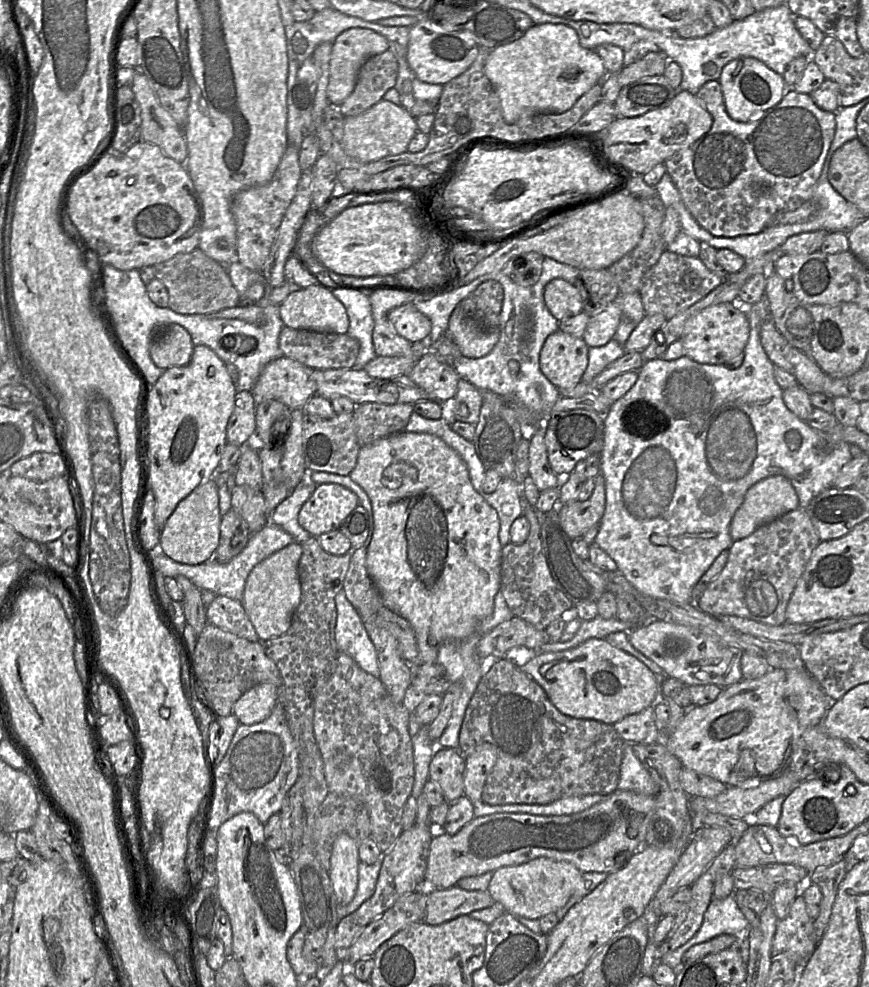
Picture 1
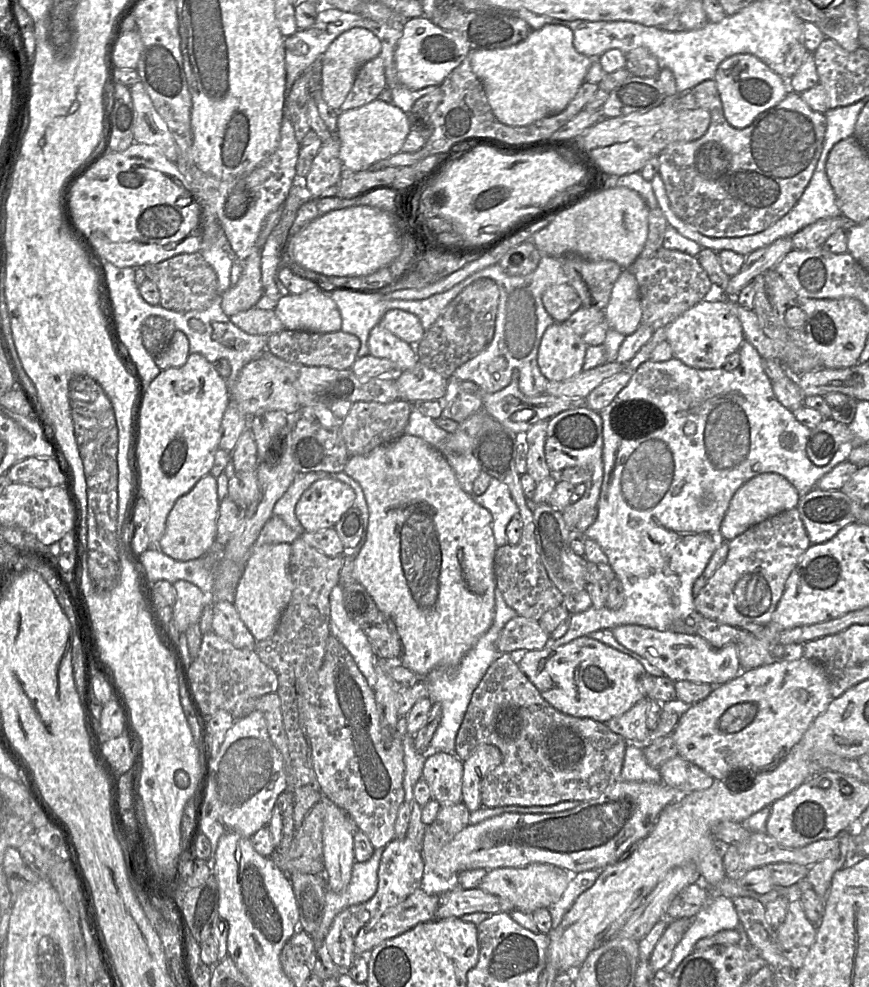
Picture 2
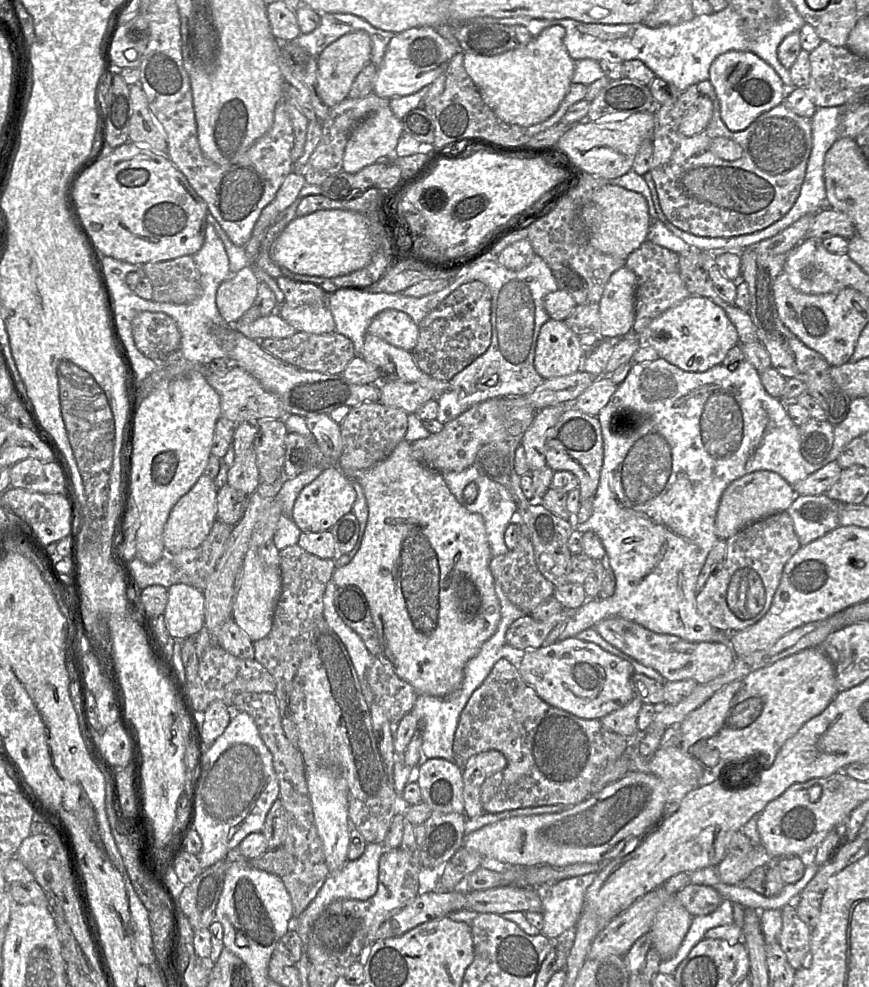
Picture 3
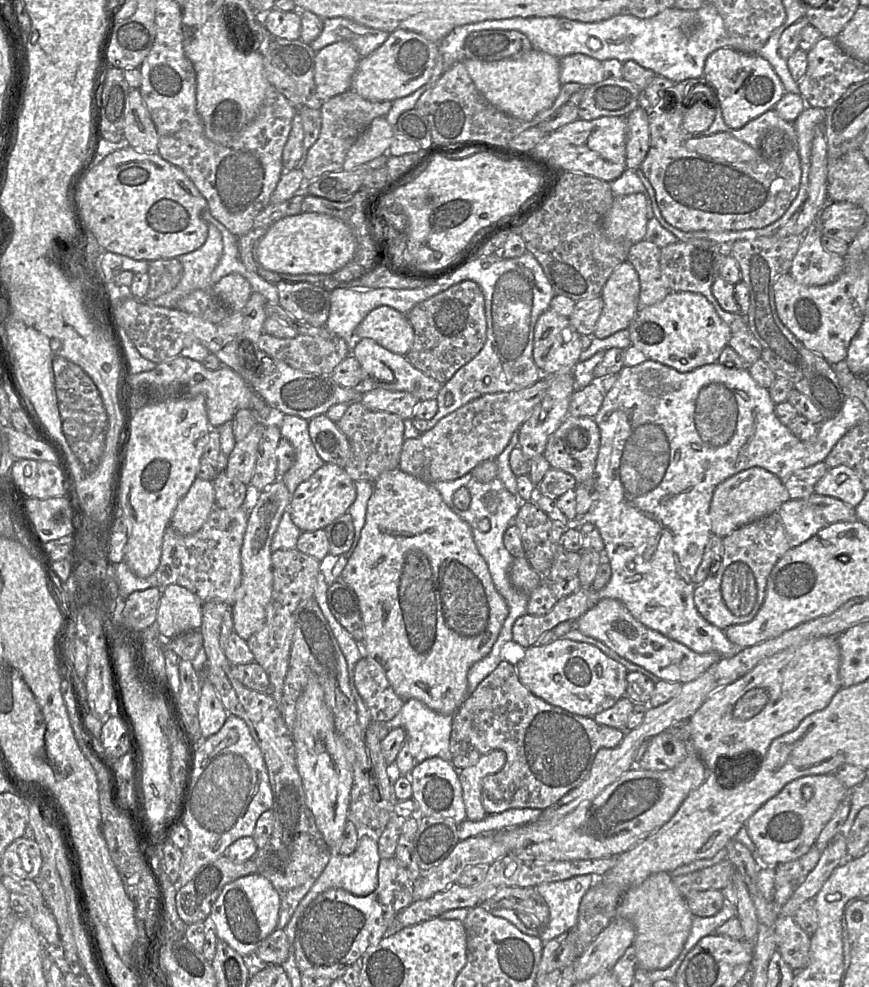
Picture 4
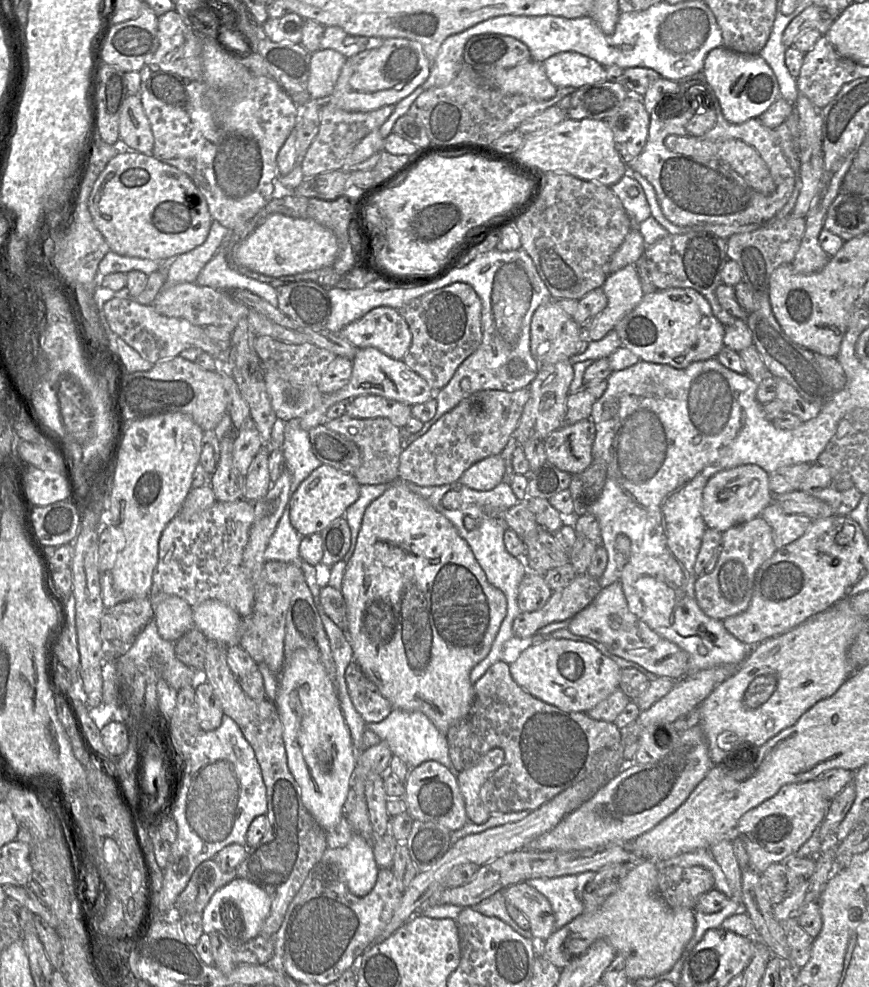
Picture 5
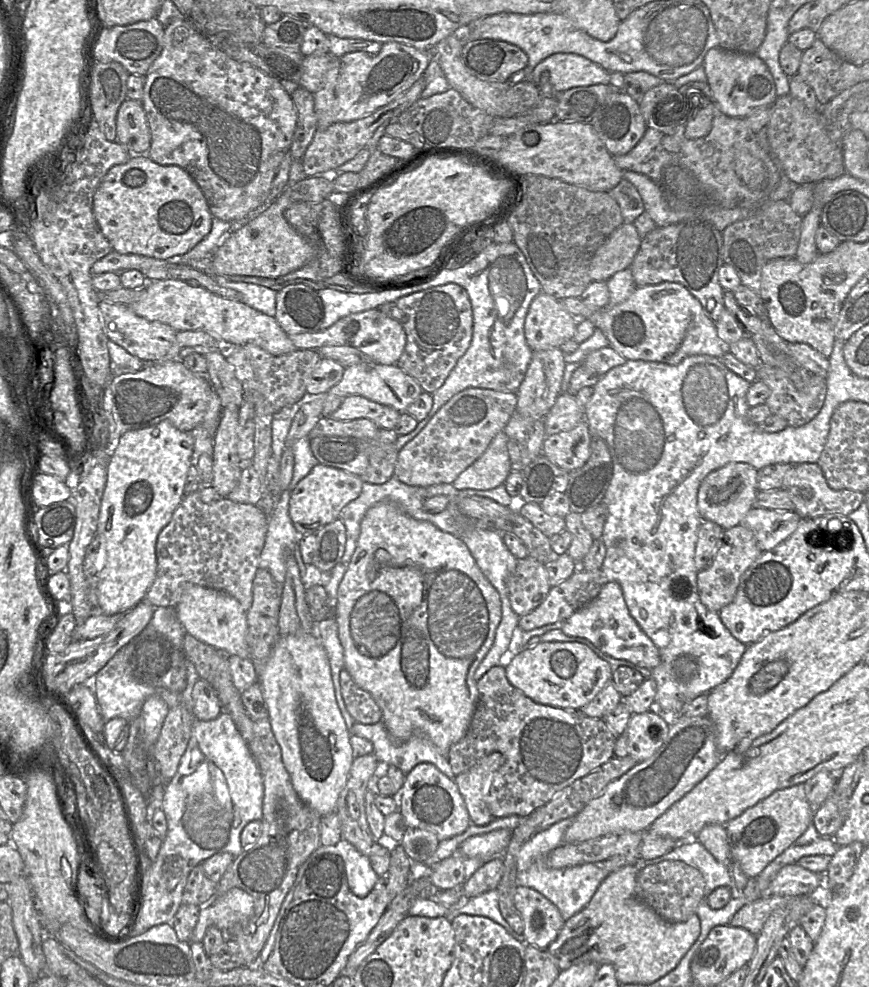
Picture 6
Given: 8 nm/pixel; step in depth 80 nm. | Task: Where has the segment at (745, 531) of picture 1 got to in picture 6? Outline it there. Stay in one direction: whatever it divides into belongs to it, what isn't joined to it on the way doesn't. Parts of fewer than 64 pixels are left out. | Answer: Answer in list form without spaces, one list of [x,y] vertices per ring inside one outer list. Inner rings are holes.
[[[743,462],[728,463],[710,472],[698,489],[697,505],[701,518],[718,524],[724,530],[739,525],[754,507],[758,493],[757,472],[753,466]]]

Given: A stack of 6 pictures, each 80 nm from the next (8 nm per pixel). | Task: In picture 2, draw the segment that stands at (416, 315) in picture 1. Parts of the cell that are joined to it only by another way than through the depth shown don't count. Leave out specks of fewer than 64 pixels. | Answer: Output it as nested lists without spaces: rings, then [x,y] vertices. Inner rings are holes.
[[[401,309],[386,312],[378,325],[413,346],[417,345],[425,334],[419,318]]]

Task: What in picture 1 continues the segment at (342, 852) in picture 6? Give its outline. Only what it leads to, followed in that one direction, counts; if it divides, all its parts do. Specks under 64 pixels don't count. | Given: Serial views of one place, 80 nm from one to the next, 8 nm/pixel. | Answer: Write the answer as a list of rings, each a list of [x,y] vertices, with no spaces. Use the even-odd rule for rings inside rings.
[[[384,853],[373,864],[366,864],[360,861],[358,865],[358,886],[353,900],[347,905],[337,906],[337,920],[356,911],[366,900],[372,897],[375,892]]]

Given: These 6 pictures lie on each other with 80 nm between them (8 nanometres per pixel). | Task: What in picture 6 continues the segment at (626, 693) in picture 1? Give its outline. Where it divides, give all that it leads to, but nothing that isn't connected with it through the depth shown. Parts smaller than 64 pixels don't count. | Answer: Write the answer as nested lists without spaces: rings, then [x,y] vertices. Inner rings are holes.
[[[548,642],[533,648],[525,648],[512,659],[501,663],[508,681],[532,701],[563,709],[579,710],[588,704],[609,682],[613,668],[598,657],[588,646],[581,643]]]

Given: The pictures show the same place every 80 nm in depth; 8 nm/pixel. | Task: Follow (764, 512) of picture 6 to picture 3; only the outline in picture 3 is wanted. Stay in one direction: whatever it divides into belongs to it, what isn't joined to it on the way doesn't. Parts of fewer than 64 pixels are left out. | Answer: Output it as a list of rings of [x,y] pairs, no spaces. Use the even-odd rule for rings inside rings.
[[[826,494],[796,496],[786,511],[793,520],[801,547],[840,526],[840,505]]]

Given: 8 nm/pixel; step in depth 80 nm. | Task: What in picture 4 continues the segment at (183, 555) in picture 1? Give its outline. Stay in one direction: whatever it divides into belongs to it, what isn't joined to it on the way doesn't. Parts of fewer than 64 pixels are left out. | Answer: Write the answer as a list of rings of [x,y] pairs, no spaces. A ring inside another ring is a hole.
[[[196,478],[177,505],[170,526],[184,536],[195,534],[205,524],[214,506],[213,482]]]

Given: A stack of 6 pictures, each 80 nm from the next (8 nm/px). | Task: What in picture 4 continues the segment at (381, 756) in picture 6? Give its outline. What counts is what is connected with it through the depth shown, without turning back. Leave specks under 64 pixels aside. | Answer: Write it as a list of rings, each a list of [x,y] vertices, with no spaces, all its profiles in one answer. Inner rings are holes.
[[[416,699],[405,702],[398,714],[385,725],[406,731],[408,749],[417,763],[438,757],[452,763],[450,735],[454,715],[444,715]]]

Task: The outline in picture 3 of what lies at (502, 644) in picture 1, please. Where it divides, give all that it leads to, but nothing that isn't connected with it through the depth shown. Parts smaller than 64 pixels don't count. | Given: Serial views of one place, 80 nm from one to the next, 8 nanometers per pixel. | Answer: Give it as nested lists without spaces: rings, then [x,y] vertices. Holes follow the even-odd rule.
[[[563,609],[545,621],[535,620],[530,615],[520,617],[508,628],[505,642],[509,646],[523,651],[540,648],[548,634],[556,626],[564,625],[576,611]]]

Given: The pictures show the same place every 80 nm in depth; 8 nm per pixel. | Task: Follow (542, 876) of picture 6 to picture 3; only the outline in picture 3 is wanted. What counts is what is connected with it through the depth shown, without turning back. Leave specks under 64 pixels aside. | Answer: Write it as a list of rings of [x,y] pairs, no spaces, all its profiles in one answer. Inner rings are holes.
[[[597,873],[560,880],[541,890],[544,925],[540,933],[552,942],[574,928],[584,908],[586,889]]]

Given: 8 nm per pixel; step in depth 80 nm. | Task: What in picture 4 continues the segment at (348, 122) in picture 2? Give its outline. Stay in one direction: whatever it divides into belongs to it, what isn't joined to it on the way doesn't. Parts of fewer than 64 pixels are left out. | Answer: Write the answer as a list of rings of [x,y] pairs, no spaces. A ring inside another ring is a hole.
[[[386,117],[375,118],[347,153],[343,169],[352,171],[381,155],[388,155],[395,135],[395,126]]]

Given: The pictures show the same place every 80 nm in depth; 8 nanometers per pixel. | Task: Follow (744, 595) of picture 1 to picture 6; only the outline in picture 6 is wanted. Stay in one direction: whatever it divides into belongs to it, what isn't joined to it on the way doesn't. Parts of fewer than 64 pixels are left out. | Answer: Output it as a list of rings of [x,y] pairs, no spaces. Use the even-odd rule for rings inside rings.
[[[744,525],[725,530],[710,565],[697,573],[697,591],[701,602],[711,611],[719,612],[734,599],[741,577],[762,554],[754,533]]]

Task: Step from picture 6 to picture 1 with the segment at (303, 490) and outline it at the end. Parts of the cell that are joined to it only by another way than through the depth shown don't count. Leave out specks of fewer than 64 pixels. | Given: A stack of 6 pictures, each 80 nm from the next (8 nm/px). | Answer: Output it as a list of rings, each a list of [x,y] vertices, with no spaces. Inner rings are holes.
[[[334,483],[318,484],[302,505],[298,522],[312,537],[338,530],[359,505],[358,497],[348,488]]]

